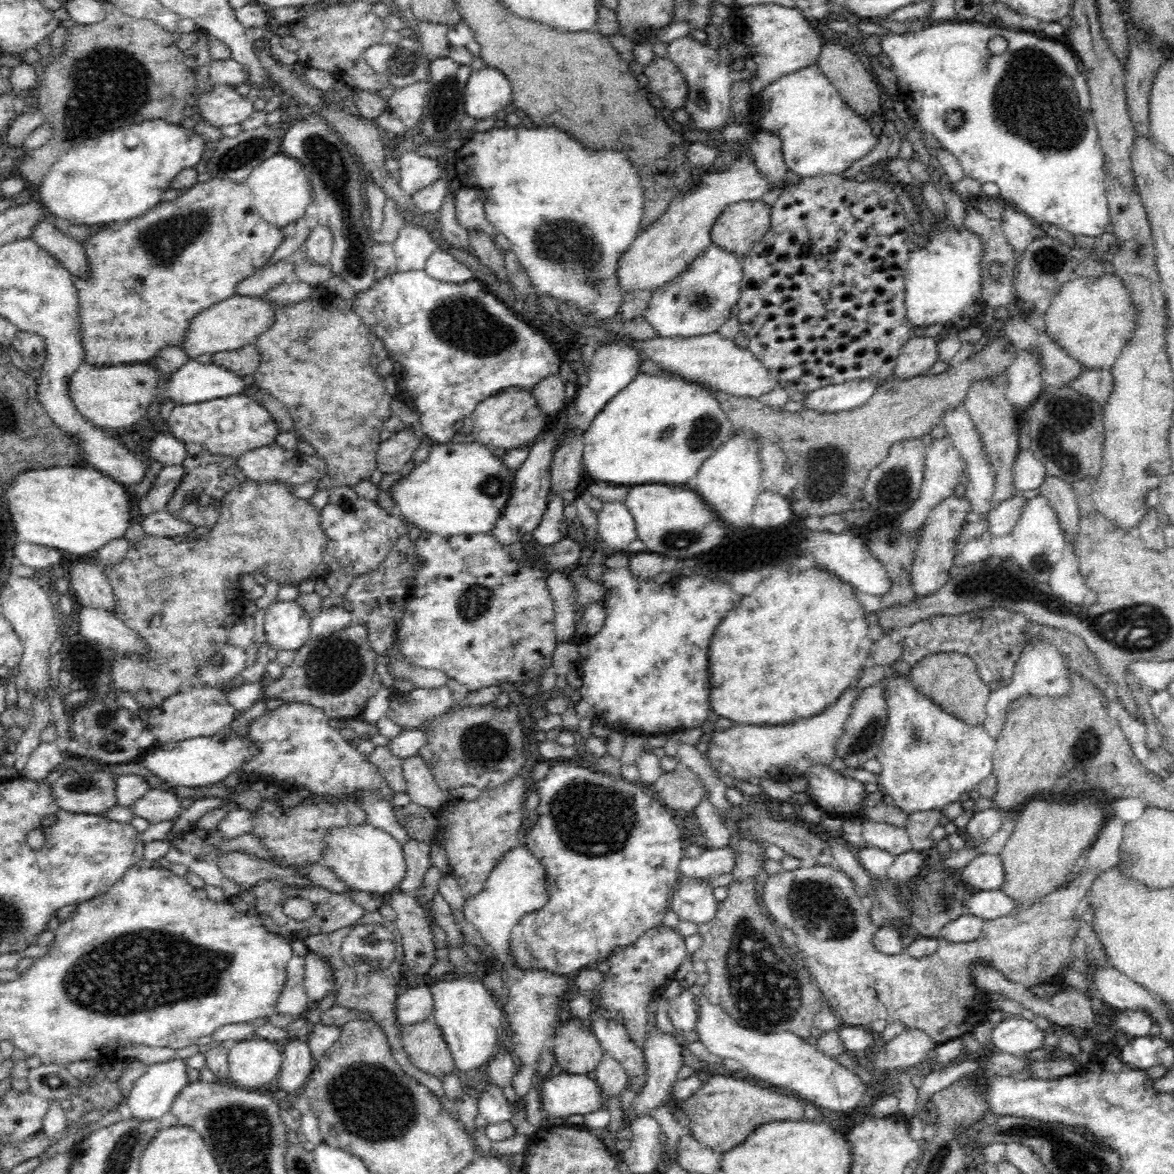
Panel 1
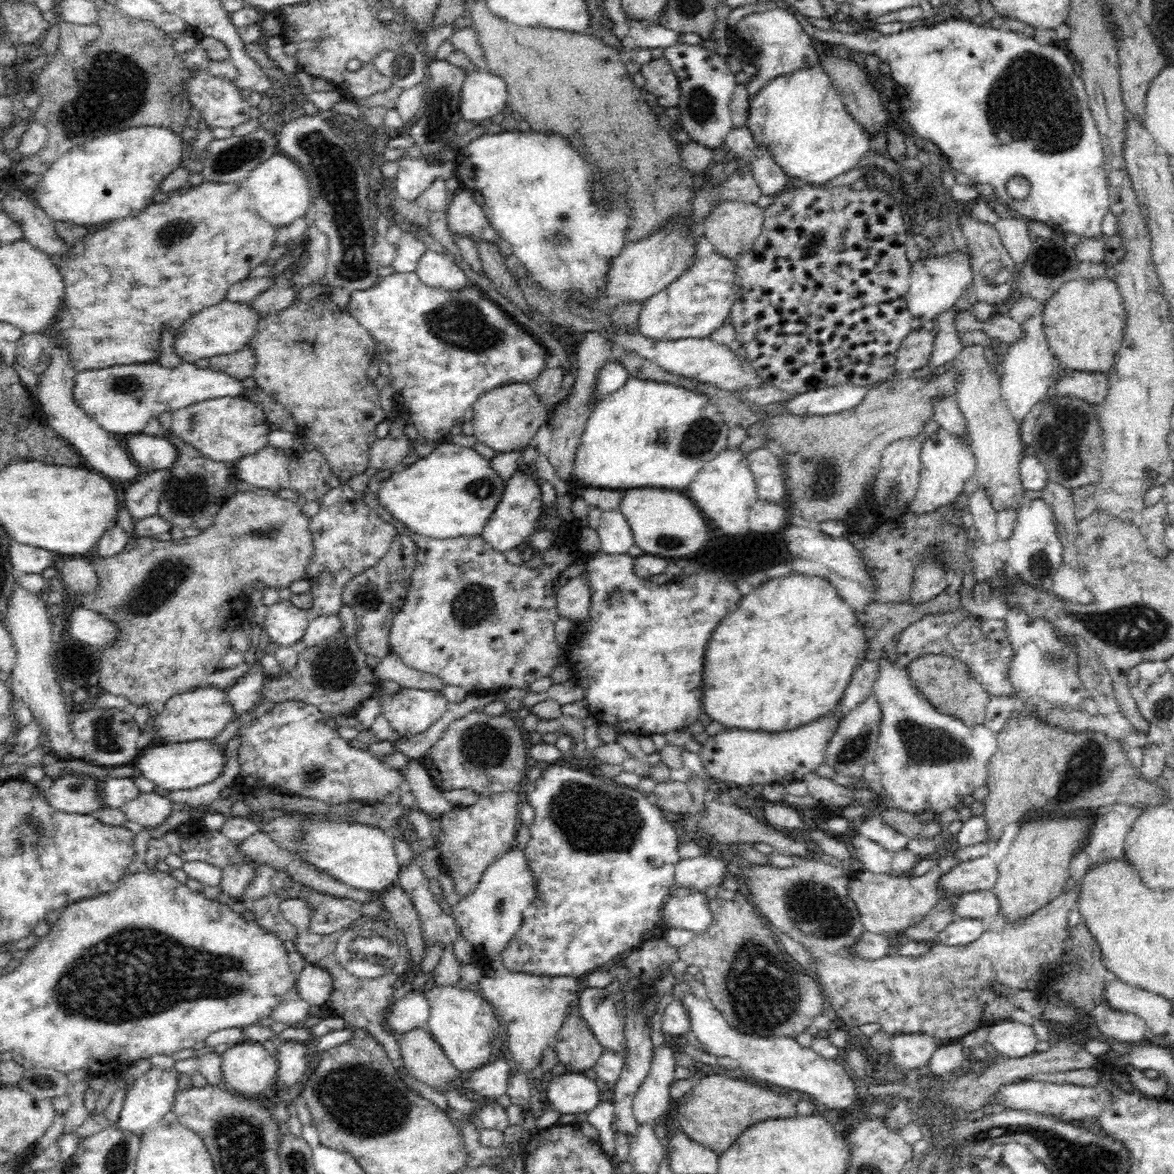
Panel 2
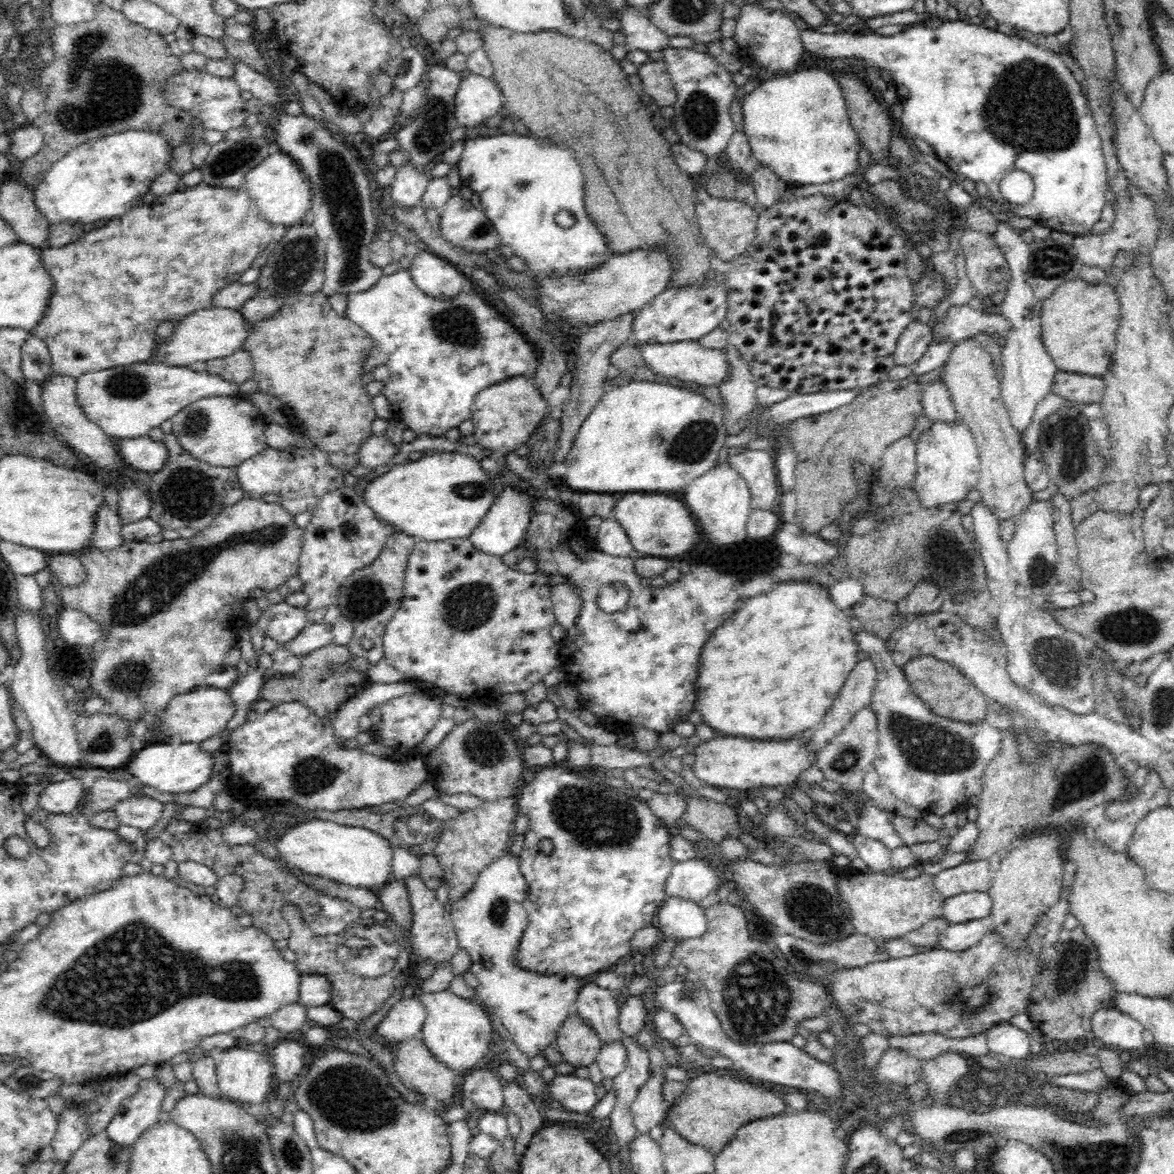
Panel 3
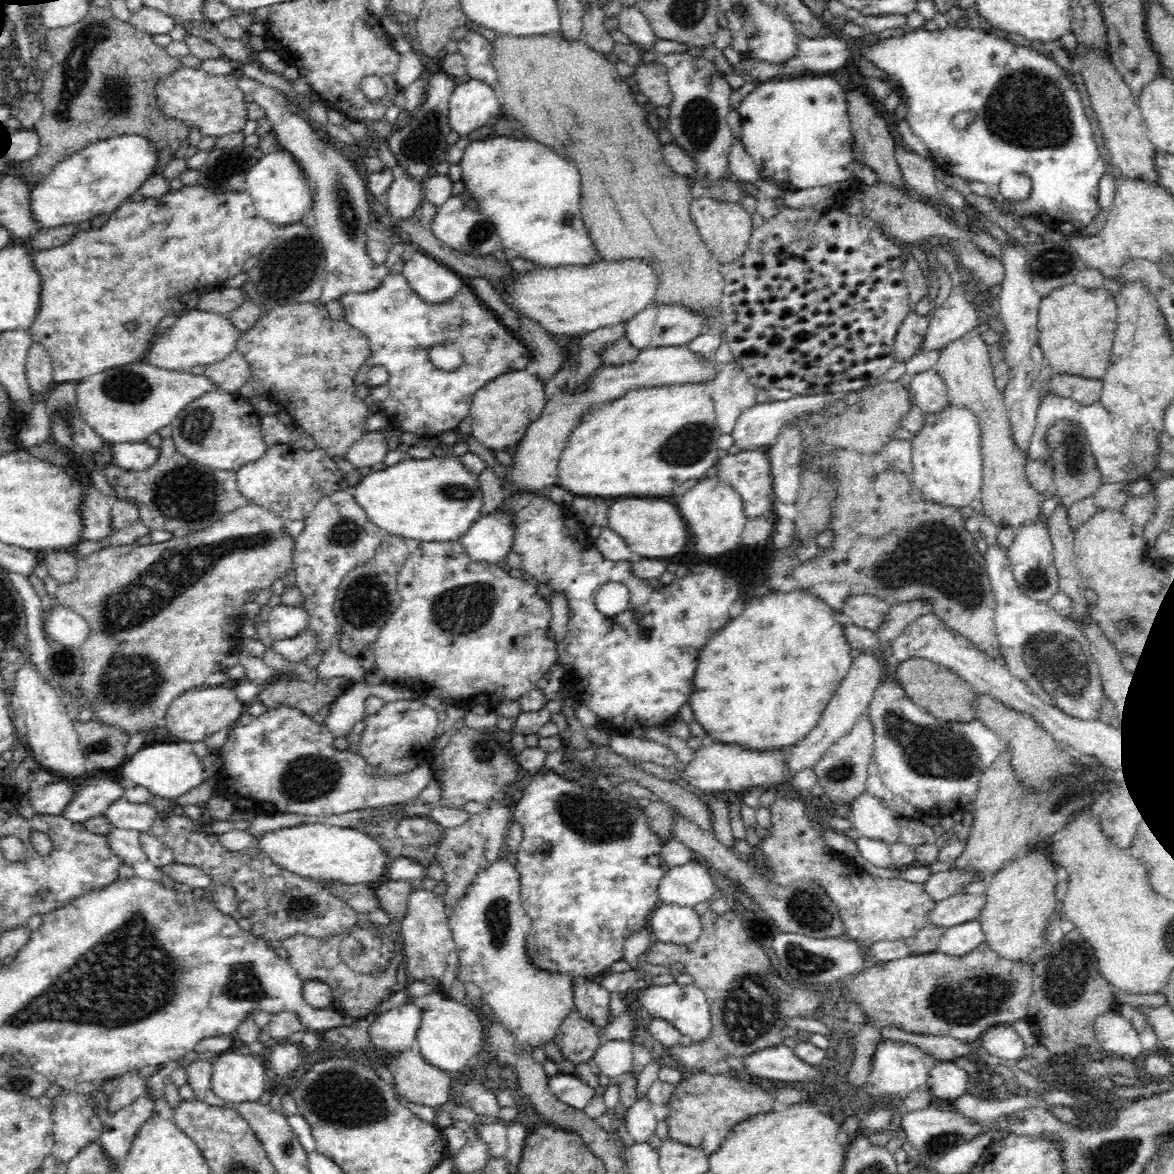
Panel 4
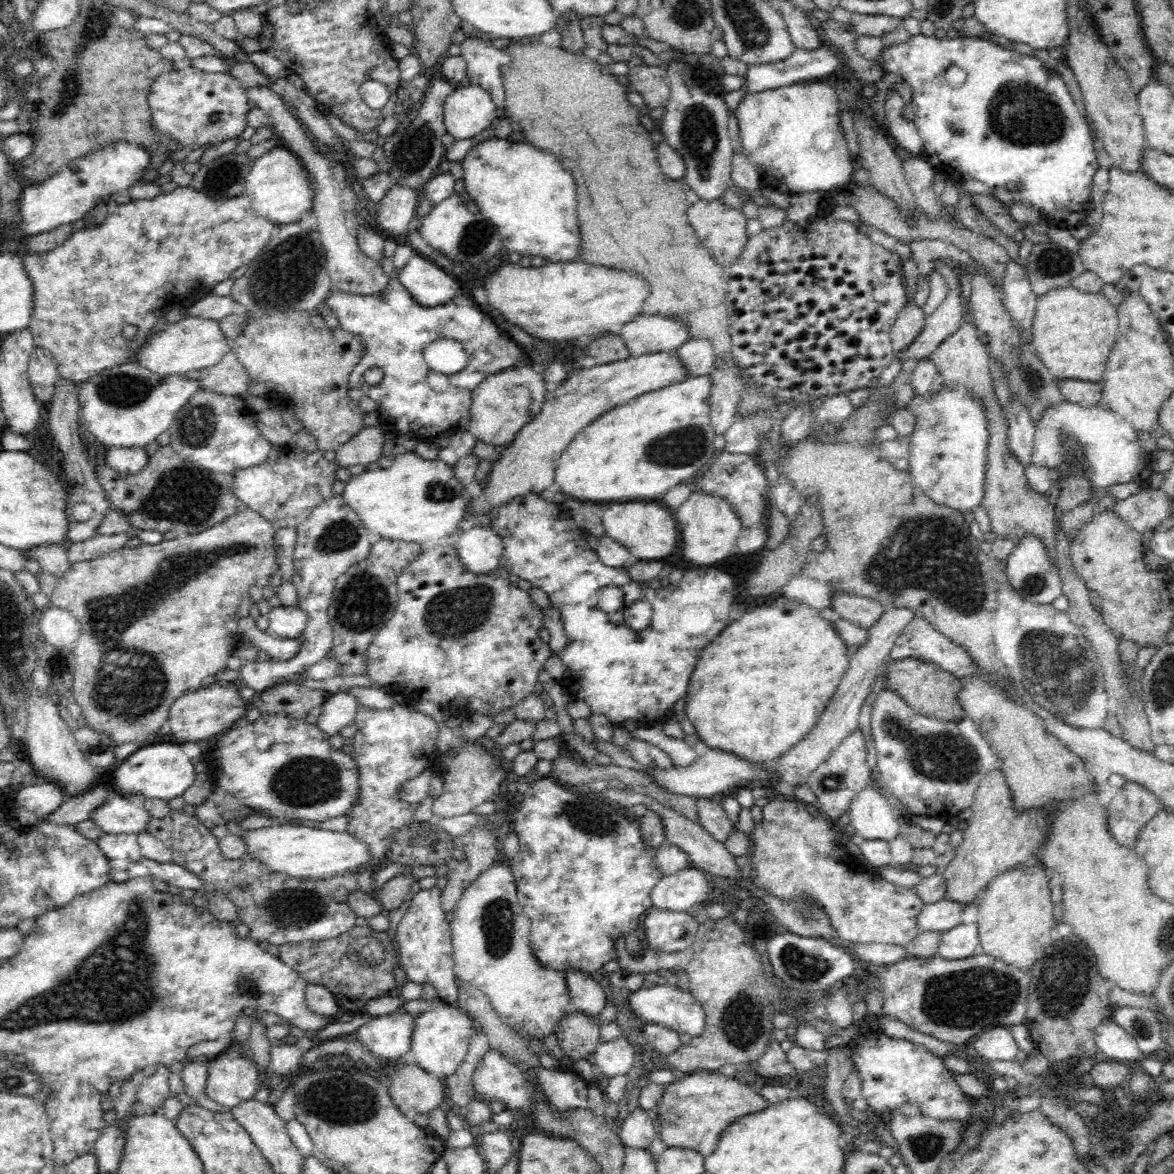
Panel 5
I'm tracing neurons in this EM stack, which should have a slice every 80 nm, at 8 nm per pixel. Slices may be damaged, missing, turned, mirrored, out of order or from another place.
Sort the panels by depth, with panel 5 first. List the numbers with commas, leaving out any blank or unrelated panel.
5, 4, 3, 2, 1

